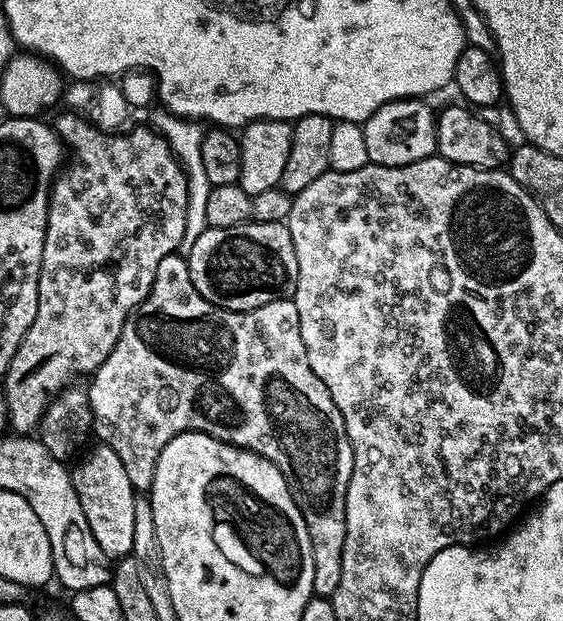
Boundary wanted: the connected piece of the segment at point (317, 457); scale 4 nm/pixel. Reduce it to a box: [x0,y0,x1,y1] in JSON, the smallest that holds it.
[88,253,354,598]

